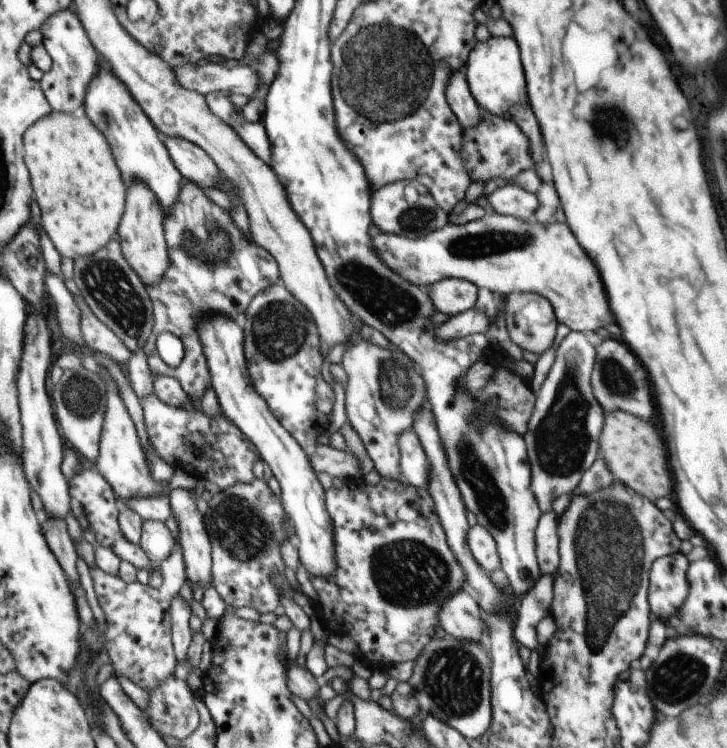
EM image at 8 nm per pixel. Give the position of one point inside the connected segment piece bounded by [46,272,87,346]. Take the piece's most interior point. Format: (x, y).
(69, 314)

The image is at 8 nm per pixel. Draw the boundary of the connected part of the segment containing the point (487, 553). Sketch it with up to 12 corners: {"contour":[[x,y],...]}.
{"contour":[[482,526],[469,527],[466,542],[488,574],[500,568],[494,538]]}

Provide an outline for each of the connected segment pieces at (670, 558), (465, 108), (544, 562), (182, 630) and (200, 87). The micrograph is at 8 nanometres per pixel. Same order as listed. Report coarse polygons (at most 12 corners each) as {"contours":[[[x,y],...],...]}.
{"contours":[[[670,553],[650,570],[651,612],[661,622],[688,595],[689,562]],[[463,68],[446,84],[446,101],[465,127],[481,109],[471,96]],[[541,514],[534,531],[540,576],[558,567],[558,519]],[[171,599],[172,644],[175,656],[188,662],[192,642],[189,604]],[[187,63],[170,69],[184,89],[249,98],[259,82],[241,64]]]}

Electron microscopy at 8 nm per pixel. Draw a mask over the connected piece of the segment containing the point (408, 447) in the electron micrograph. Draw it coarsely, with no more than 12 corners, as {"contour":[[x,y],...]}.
{"contour":[[398,436],[401,482],[425,487],[429,461],[418,436]]}

